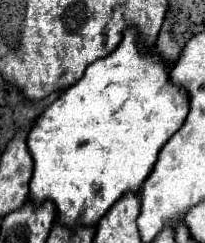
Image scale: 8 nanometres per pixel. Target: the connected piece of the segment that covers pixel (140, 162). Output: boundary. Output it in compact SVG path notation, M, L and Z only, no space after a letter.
M127 29L121 45L105 59L97 59L85 75L61 93L33 123L27 133L27 149L33 157L33 177L29 181L29 201L43 205L51 201L57 209L61 225L95 227L97 221L127 193L137 195L143 181L149 177L159 151L183 125L189 105L187 93L171 85L167 79L169 67L157 51L139 51L137 31Z

